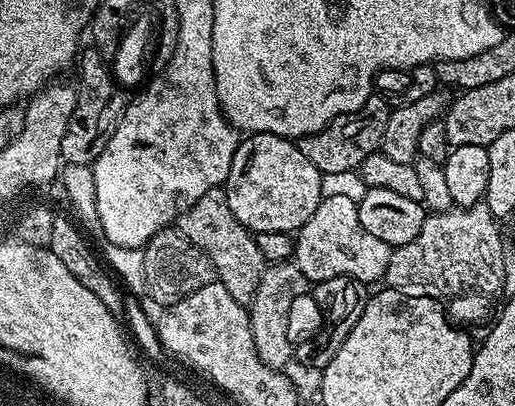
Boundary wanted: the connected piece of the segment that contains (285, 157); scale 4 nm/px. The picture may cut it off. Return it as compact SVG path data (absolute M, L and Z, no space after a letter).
M271 133L243 136L226 176L225 191L232 215L245 229L257 235L268 231L293 234L312 219L312 211L321 203L322 174L298 150L291 138Z

